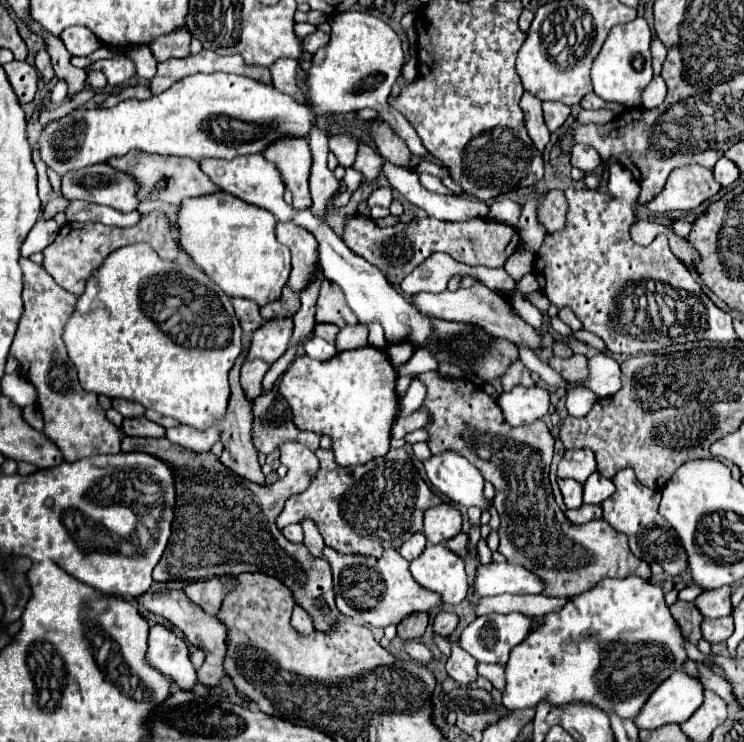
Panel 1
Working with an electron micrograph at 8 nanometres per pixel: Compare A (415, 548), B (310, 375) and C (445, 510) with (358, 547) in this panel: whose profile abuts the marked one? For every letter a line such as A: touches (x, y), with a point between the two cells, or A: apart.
A: touches (409, 538)
B: touches (355, 464)
C: touches (426, 510)

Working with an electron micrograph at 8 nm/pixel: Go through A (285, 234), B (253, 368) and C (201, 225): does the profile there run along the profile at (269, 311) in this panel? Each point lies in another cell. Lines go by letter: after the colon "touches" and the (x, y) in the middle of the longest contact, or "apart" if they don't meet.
A: touches (293, 288)
B: apart
C: touches (276, 299)

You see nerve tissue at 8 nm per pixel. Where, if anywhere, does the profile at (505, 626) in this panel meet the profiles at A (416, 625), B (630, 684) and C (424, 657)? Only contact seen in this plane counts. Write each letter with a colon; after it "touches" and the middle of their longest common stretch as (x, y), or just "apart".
A: apart
B: touches (516, 644)
C: apart

